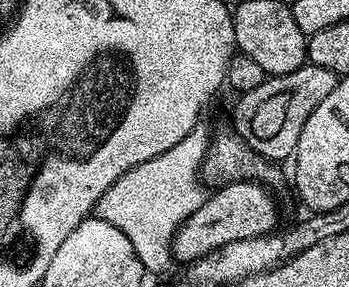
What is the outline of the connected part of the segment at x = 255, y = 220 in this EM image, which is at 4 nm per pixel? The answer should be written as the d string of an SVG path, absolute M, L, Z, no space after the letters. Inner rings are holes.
M255 181L230 182L219 187L213 196L205 197L203 205L176 229L172 238L172 257L177 263L191 264L210 252L234 240L256 238L260 234L270 234L277 229L276 202L272 199L273 191Z

